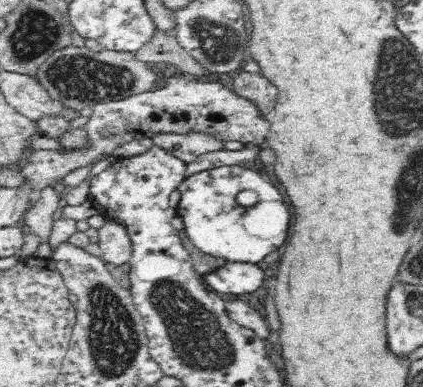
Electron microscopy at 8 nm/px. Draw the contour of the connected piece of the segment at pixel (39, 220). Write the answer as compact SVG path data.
M60 184L47 185L41 192L42 196L24 213L21 225L26 231L39 235L40 242L32 257L45 260L51 258L49 235L53 234L54 220L59 213Z

